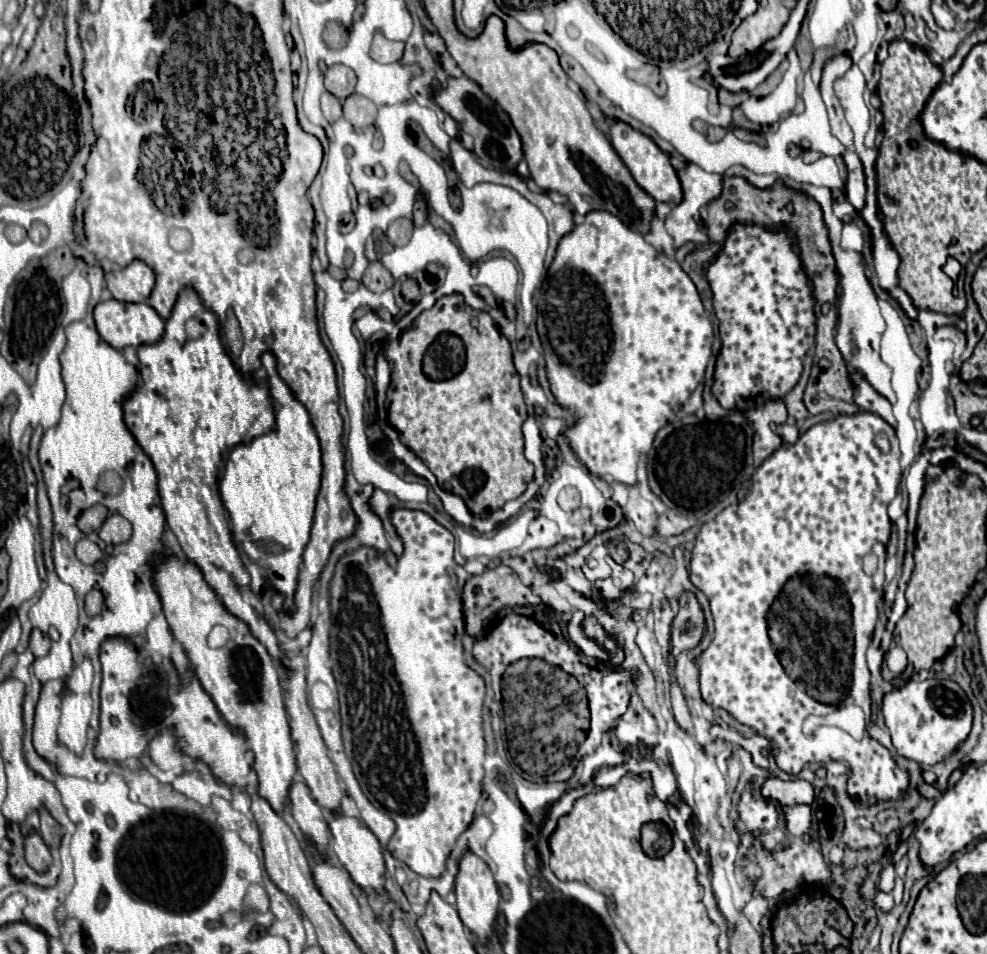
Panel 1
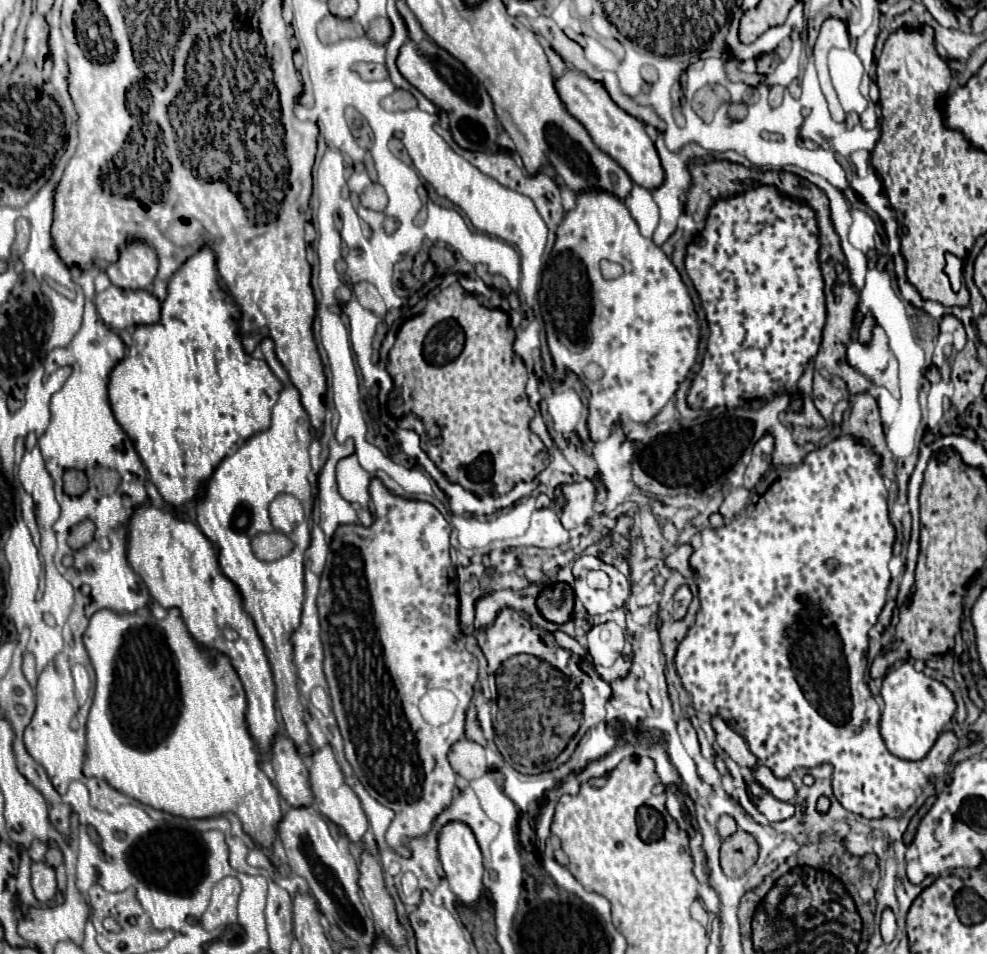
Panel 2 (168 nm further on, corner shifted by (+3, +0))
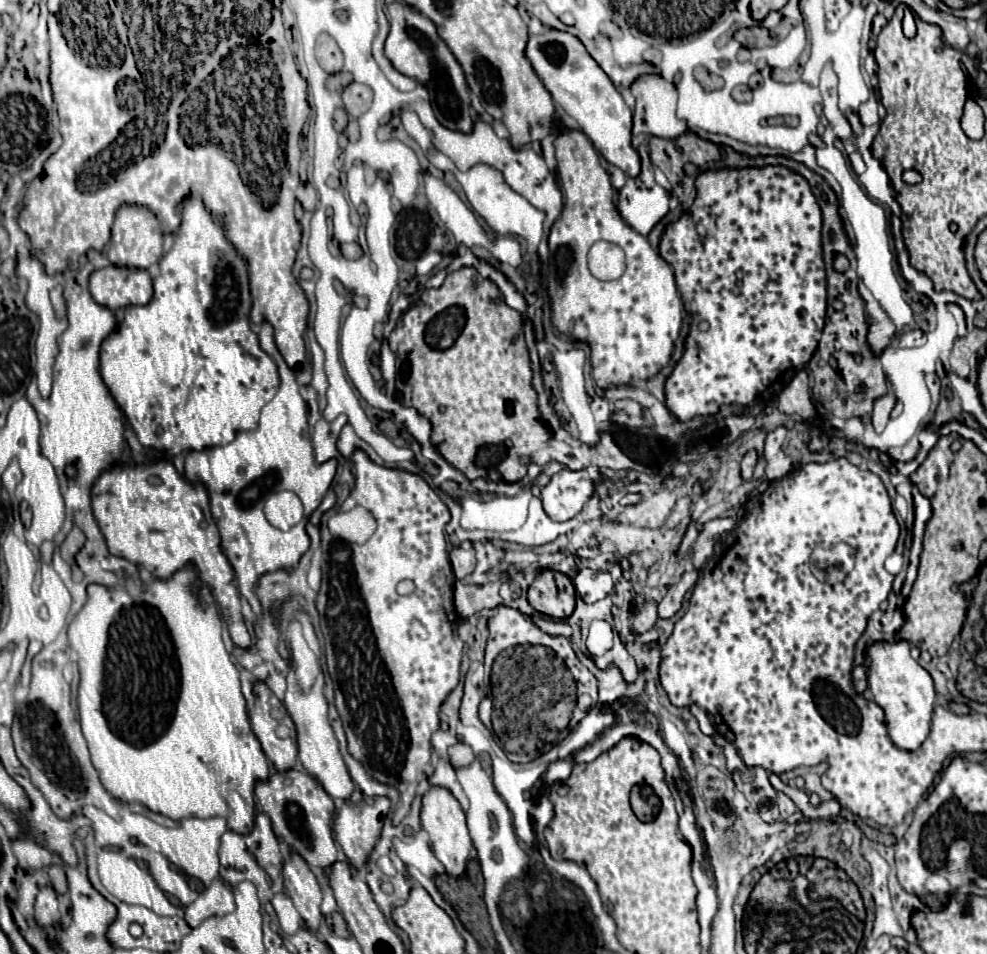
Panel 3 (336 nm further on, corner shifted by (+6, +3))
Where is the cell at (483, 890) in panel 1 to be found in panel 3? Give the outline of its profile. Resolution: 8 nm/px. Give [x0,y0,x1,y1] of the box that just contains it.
[421,785,471,877]

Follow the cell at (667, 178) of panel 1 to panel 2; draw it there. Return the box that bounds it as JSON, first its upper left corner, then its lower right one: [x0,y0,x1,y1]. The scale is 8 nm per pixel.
[556,68,664,190]

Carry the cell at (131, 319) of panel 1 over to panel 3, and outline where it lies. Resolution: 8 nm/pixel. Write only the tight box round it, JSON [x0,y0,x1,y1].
[89,265,151,309]

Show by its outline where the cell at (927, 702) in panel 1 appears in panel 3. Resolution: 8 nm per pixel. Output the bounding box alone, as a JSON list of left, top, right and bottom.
[865,641,935,751]

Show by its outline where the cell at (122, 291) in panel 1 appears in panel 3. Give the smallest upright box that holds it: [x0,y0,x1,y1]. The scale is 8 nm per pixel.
[109,205,163,269]

